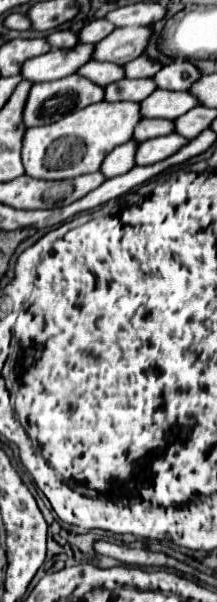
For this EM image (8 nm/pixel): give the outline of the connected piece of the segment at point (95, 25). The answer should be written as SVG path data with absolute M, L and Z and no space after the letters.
M91 20L89 24L85 24L77 36L81 44L97 44L99 40L103 40L103 36L107 36L113 30L113 24L107 20Z

